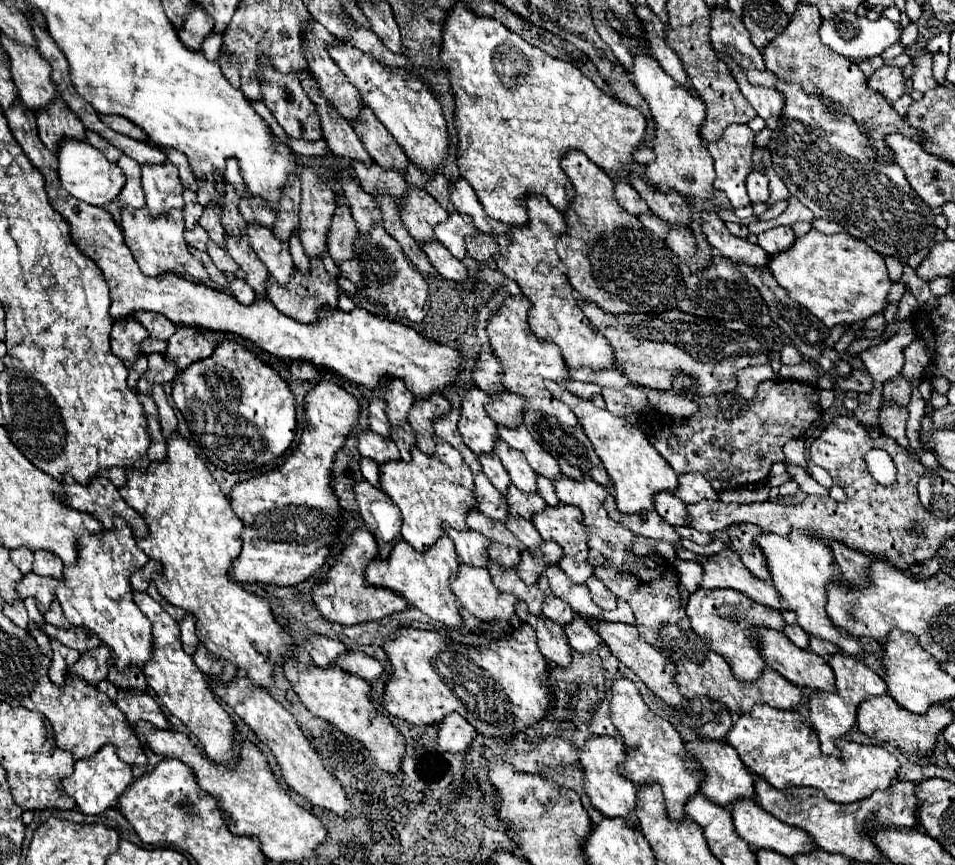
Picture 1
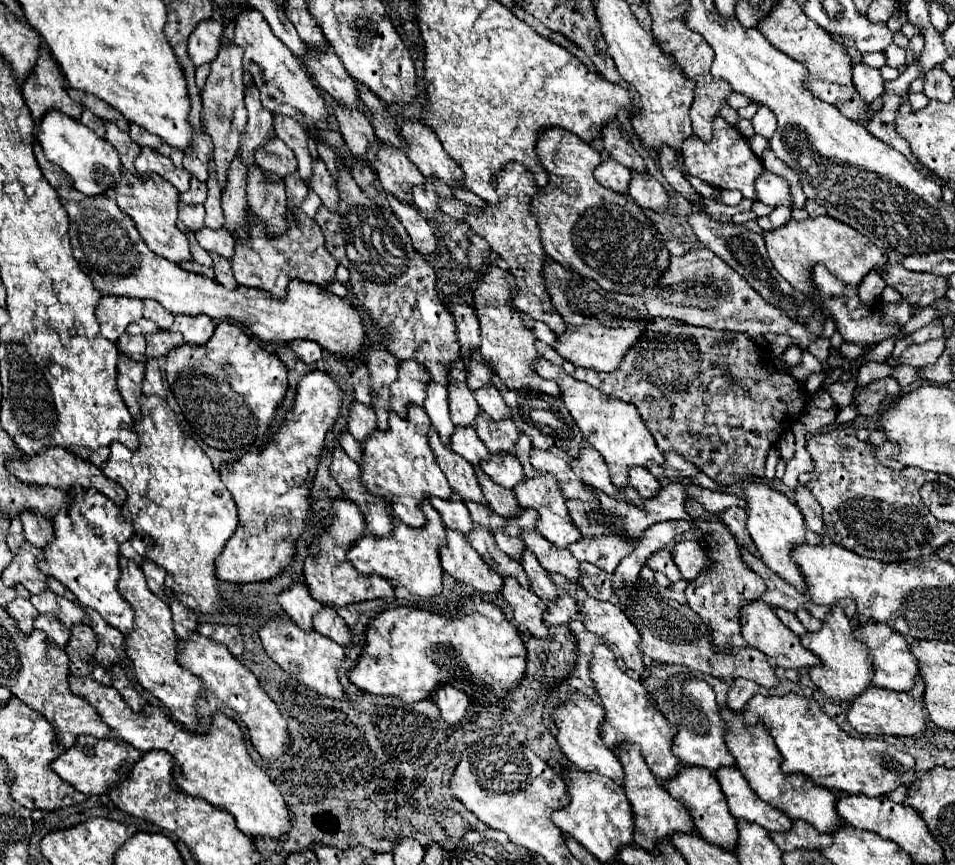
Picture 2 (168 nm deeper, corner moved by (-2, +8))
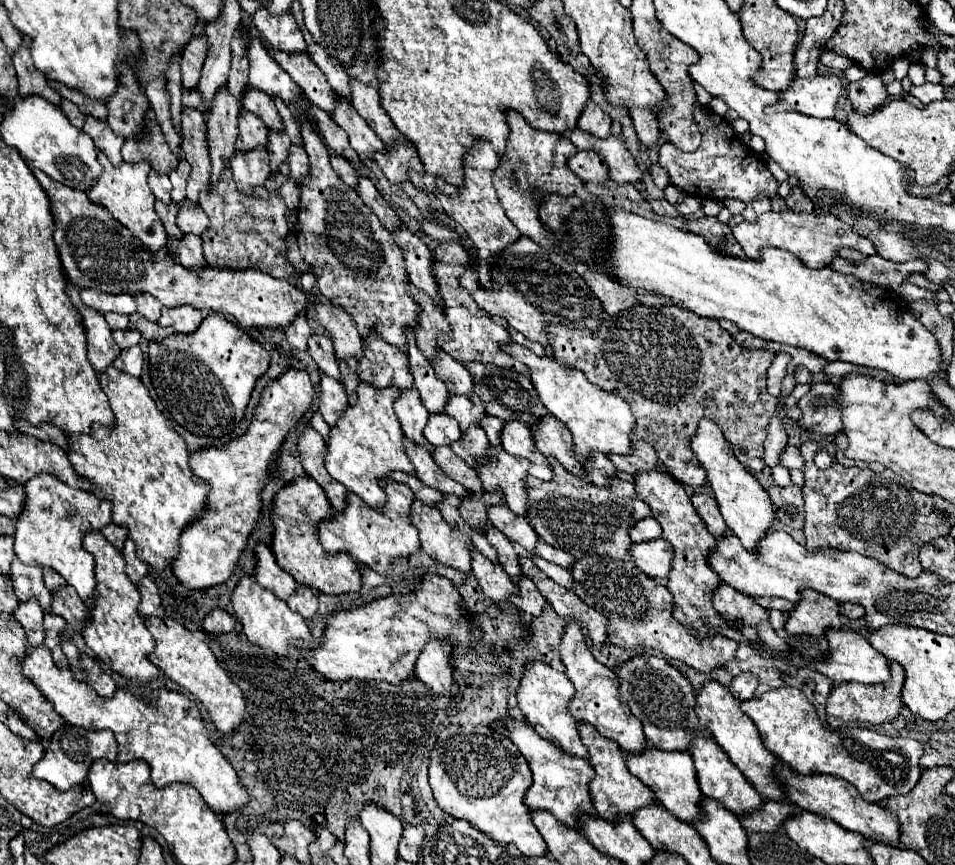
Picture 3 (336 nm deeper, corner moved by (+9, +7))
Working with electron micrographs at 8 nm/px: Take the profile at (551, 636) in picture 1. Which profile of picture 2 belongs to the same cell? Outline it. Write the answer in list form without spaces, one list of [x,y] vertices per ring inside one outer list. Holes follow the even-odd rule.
[[[503,577],[501,595],[513,607],[515,621],[521,625],[521,629],[529,631],[535,637],[549,637],[543,617],[541,617],[547,607],[543,599],[535,597],[531,589],[521,587],[515,577]]]

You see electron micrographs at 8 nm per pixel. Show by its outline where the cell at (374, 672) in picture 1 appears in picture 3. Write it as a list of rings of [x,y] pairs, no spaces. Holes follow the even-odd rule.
[[[298,586],[296,594],[288,600],[288,606],[310,620],[318,612],[318,594],[308,586]]]

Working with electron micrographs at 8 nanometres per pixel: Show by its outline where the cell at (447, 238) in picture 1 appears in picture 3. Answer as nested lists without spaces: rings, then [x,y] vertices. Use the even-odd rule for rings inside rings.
[[[412,146],[388,148],[386,154],[376,154],[374,158],[378,160],[378,166],[382,168],[384,176],[396,186],[404,186],[408,182],[410,172],[424,174],[422,162]]]

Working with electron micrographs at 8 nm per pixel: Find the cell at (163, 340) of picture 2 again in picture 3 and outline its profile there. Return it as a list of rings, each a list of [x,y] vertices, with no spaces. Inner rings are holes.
[[[138,316],[138,318],[134,320],[134,326],[140,330],[142,338],[146,338],[146,340],[150,340],[150,342],[158,342],[158,340],[162,340],[162,336],[170,336],[170,334],[174,332],[174,330],[162,328],[162,326],[158,326],[156,322],[150,322],[150,320],[142,318],[142,316]]]

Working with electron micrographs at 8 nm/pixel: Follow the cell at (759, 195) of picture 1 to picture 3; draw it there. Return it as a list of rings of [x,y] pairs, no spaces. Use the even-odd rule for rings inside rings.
[[[794,188],[786,198],[782,198],[786,202],[786,206],[794,212],[812,212],[814,204],[804,196],[804,192],[800,188]]]

